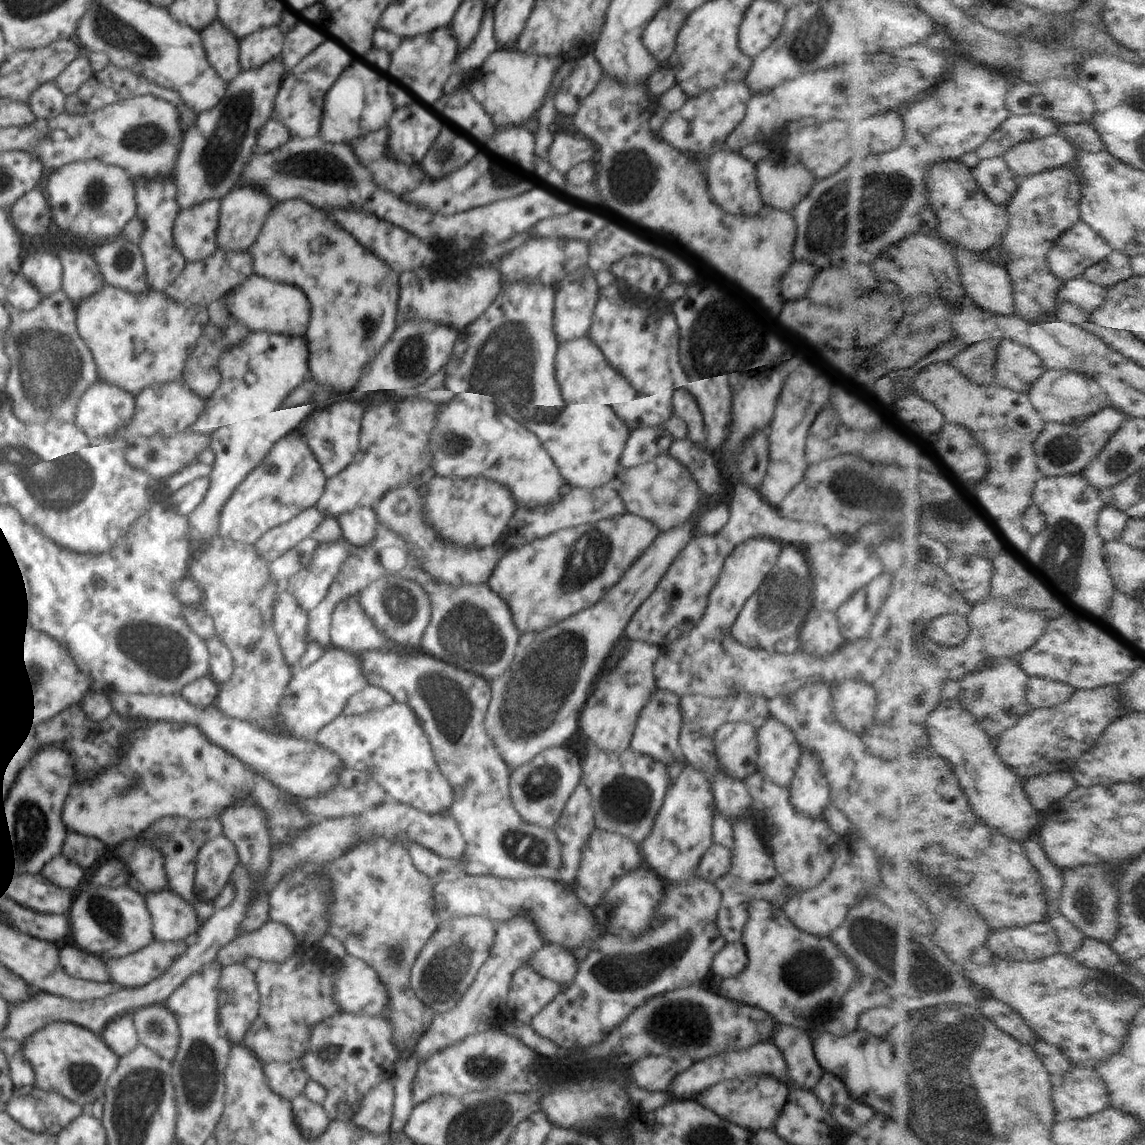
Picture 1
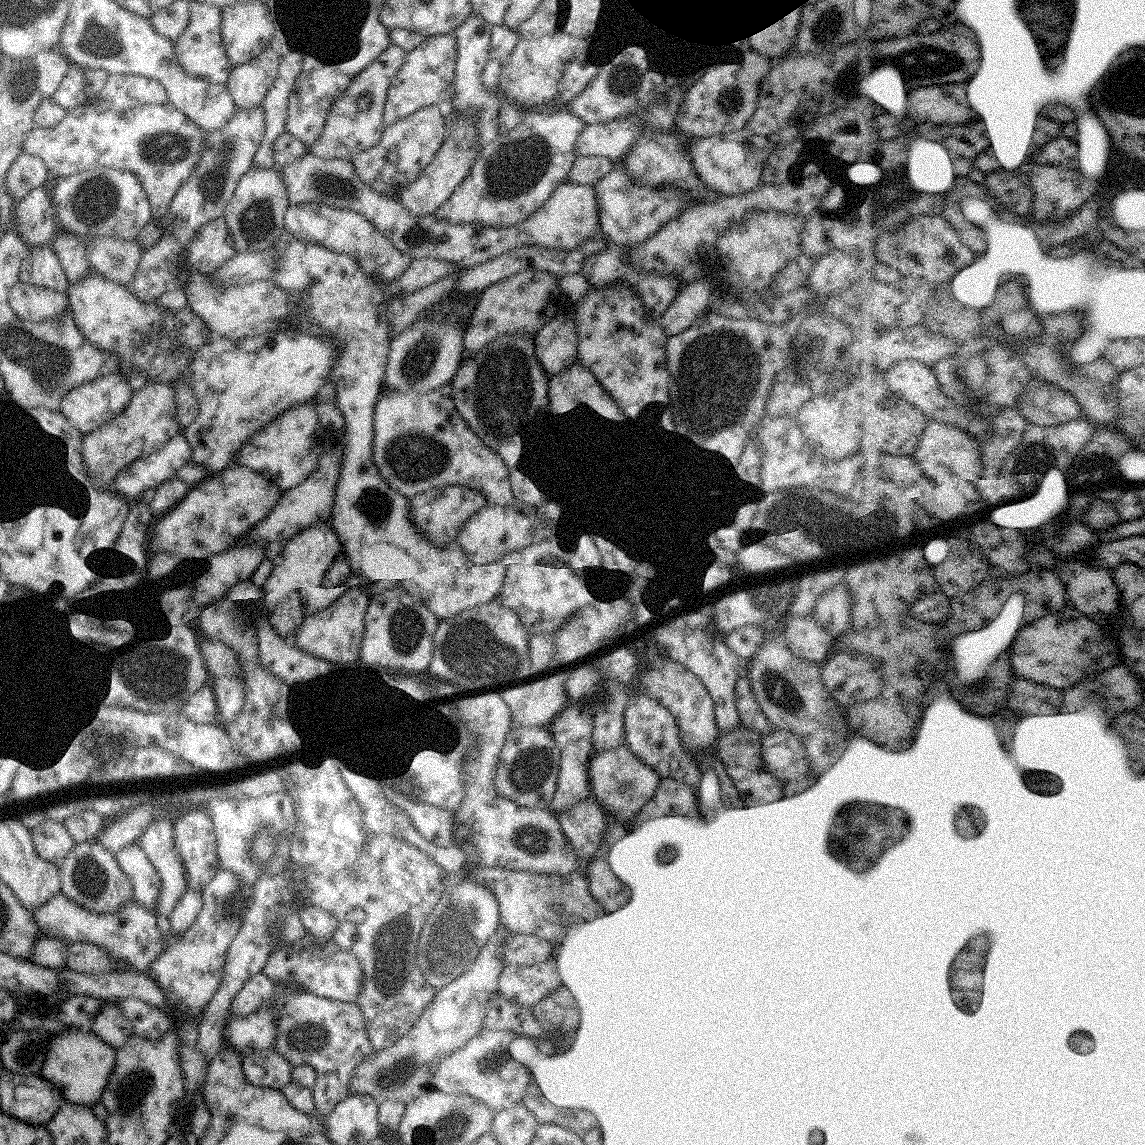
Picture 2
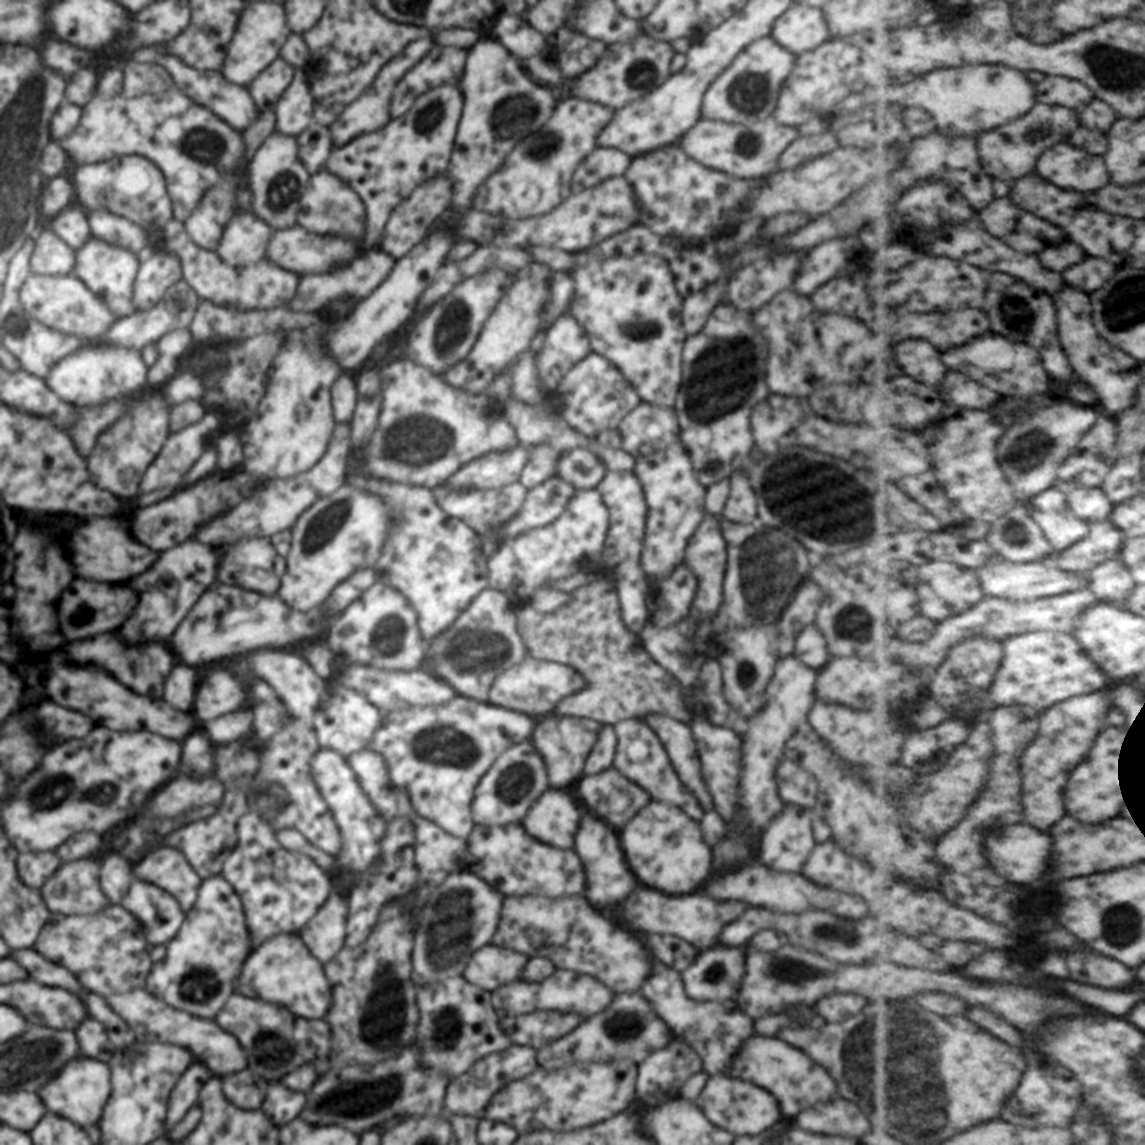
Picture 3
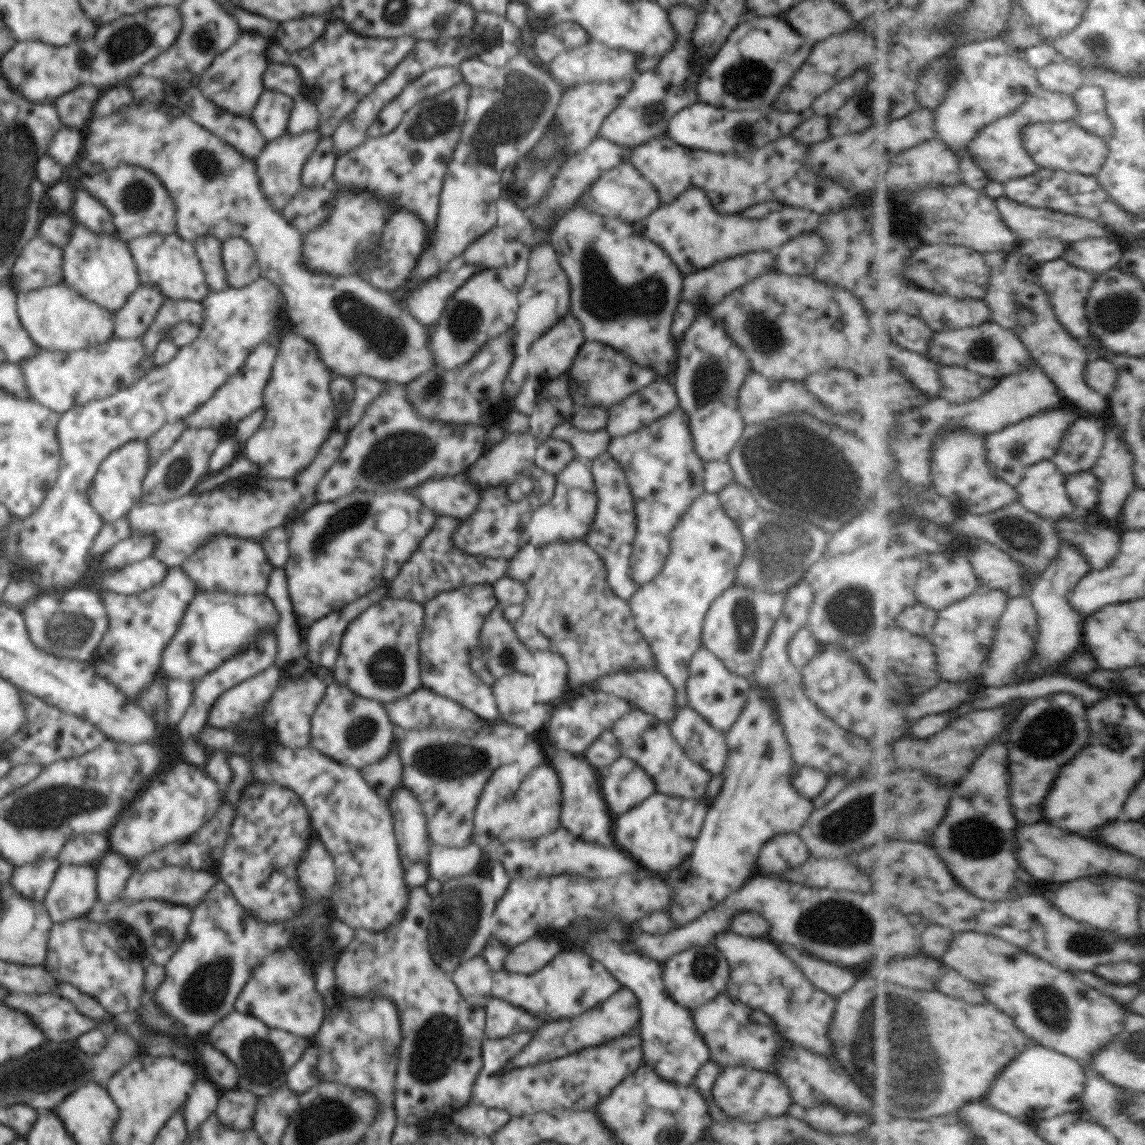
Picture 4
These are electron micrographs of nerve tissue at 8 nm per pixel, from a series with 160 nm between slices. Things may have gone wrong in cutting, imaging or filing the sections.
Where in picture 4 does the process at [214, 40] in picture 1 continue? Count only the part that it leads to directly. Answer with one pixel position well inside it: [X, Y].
[209, 29]

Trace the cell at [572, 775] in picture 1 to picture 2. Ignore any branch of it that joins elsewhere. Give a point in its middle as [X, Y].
[528, 770]

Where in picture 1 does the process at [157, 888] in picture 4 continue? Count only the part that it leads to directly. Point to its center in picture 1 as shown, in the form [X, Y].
[217, 861]

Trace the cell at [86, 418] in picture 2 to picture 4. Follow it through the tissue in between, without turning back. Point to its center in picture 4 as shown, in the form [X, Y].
[60, 380]

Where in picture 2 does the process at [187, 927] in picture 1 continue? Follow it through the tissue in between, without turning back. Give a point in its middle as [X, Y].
[145, 880]

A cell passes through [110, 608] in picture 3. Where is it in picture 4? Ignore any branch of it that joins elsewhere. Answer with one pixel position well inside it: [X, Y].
[71, 623]

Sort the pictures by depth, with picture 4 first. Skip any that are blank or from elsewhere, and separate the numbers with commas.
4, 3, 2, 1

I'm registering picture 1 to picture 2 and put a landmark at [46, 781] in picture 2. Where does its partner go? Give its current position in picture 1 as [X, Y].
[40, 753]

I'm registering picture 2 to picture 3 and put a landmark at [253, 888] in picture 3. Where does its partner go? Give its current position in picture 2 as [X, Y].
[264, 866]

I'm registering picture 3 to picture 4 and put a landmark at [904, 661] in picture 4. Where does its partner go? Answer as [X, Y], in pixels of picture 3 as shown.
[904, 674]

